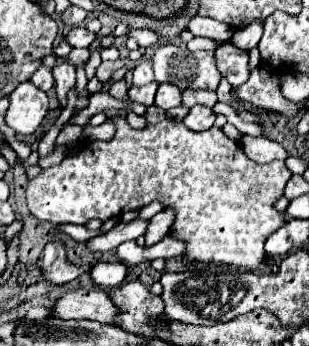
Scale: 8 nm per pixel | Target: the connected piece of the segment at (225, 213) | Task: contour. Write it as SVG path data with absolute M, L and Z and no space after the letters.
M118 116L118 118L112 118L114 124L116 124L116 136L110 140L110 142L84 142L78 156L66 156L58 166L52 166L52 168L42 168L40 174L36 178L32 178L26 186L26 200L28 200L28 210L32 212L32 216L36 216L38 220L48 220L48 222L54 222L54 224L86 224L90 218L98 218L98 220L108 220L108 218L114 218L118 214L124 214L128 210L140 210L144 208L146 204L150 204L152 200L160 200L166 208L174 208L176 210L176 222L172 226L172 236L180 238L186 242L186 256L190 260L196 260L196 262L212 262L212 264L230 264L230 266L236 266L236 268L244 268L244 270L256 270L262 262L264 262L264 240L274 232L278 230L282 224L284 224L284 216L272 206L276 202L276 198L280 198L284 194L284 186L288 182L288 178L292 176L292 172L288 170L286 162L270 162L270 164L258 164L258 162L252 162L244 150L240 148L240 144L232 142L230 138L224 136L224 132L220 128L210 128L206 132L190 132L182 122L172 122L172 120L164 120L156 126L146 126L144 130L134 130L128 126L126 118Z

